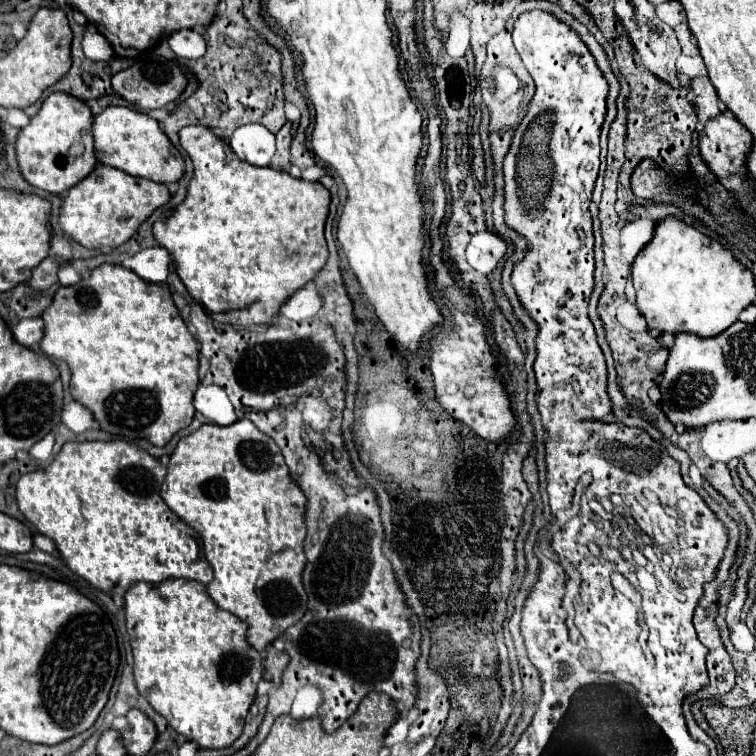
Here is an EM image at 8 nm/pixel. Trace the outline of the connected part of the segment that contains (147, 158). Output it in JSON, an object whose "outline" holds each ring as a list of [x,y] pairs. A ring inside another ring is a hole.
{"outline":[[[108,106],[94,116],[92,122],[94,154],[100,164],[118,168],[130,176],[146,178],[152,182],[174,184],[184,172],[184,160],[180,152],[170,144],[158,122],[142,112],[124,106]]]}

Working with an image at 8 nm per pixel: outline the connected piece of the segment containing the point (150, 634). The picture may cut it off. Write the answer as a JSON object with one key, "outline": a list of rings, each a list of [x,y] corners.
{"outline":[[[170,578],[170,580],[164,580],[160,584],[148,584],[148,582],[138,582],[134,584],[126,596],[124,596],[124,610],[126,610],[126,630],[128,630],[128,636],[130,636],[130,646],[132,646],[132,654],[134,654],[134,682],[136,682],[136,688],[142,696],[146,696],[146,700],[150,702],[150,706],[168,720],[168,724],[182,736],[186,736],[190,742],[198,744],[200,748],[226,748],[230,746],[242,732],[244,728],[244,720],[246,720],[246,714],[254,702],[254,696],[256,696],[256,686],[258,682],[262,680],[262,674],[264,674],[264,666],[262,666],[262,656],[260,652],[256,652],[254,648],[250,648],[250,644],[246,642],[244,634],[246,634],[246,628],[248,624],[242,622],[240,618],[236,618],[234,614],[230,612],[224,612],[222,608],[218,608],[208,592],[206,592],[206,586],[198,584],[198,582],[192,582],[192,580],[178,580],[178,578]]]}

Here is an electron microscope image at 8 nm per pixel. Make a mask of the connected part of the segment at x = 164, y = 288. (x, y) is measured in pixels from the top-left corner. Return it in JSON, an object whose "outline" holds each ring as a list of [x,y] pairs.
{"outline":[[[102,264],[90,272],[88,278],[82,278],[78,284],[72,286],[60,286],[52,298],[52,304],[42,312],[40,316],[44,320],[44,336],[40,340],[40,350],[48,358],[56,358],[68,364],[72,378],[70,378],[70,392],[76,402],[86,406],[92,414],[94,420],[100,424],[102,430],[110,432],[112,436],[122,436],[122,438],[150,438],[154,446],[164,446],[180,428],[186,428],[192,418],[194,418],[194,406],[192,406],[192,396],[198,386],[198,342],[190,334],[188,326],[184,324],[182,316],[178,314],[178,308],[172,302],[172,294],[168,284],[152,284],[136,276],[132,270],[124,266],[114,266],[114,264]]]}

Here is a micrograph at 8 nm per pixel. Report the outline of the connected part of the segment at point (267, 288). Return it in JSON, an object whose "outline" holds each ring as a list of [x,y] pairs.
{"outline":[[[186,126],[180,130],[180,146],[186,150],[186,154],[190,156],[190,160],[194,162],[194,176],[188,184],[186,190],[186,198],[184,202],[180,202],[174,210],[174,214],[170,214],[170,218],[166,218],[164,222],[154,222],[154,238],[156,242],[166,248],[170,252],[170,256],[174,258],[176,264],[176,272],[180,276],[180,280],[184,282],[188,294],[206,310],[210,312],[210,318],[216,322],[228,322],[232,326],[256,326],[256,324],[266,324],[270,322],[282,300],[286,300],[286,296],[290,296],[290,292],[296,292],[298,288],[302,288],[304,284],[308,284],[326,264],[328,258],[328,248],[326,248],[326,240],[324,240],[324,222],[328,216],[328,206],[330,206],[330,192],[320,184],[320,182],[306,182],[306,180],[298,180],[292,178],[286,172],[276,172],[272,168],[254,168],[252,164],[246,164],[242,160],[238,160],[234,156],[234,152],[230,150],[230,146],[220,140],[210,128],[206,126]]]}

